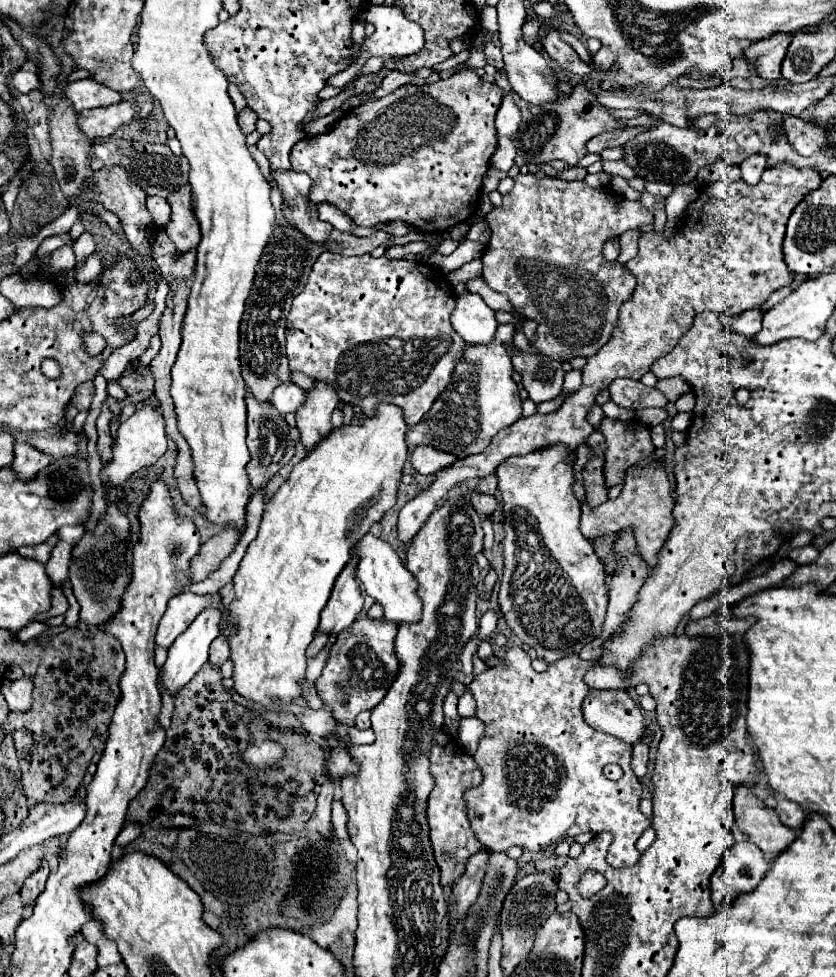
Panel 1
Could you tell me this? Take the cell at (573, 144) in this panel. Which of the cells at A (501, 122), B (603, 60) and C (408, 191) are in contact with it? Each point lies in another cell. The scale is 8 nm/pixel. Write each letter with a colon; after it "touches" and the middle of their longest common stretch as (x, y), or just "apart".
A: touches (519, 112)
B: apart
C: touches (499, 87)

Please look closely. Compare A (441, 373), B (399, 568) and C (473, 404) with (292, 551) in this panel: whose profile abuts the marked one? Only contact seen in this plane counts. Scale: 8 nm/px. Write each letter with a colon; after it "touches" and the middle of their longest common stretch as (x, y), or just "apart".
A: touches (384, 402)
B: touches (358, 541)
C: touches (406, 440)

